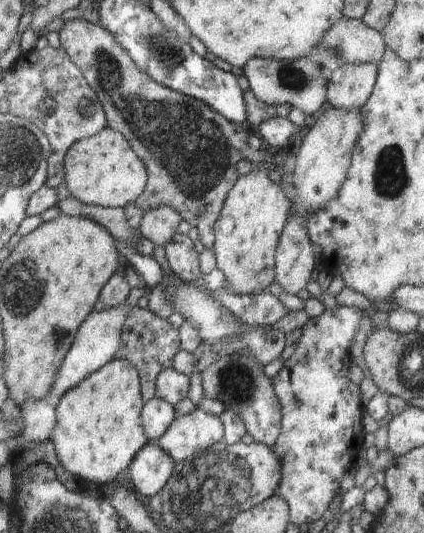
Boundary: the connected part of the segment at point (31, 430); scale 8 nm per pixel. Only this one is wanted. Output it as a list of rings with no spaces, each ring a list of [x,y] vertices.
[[[29,398],[21,404],[20,411],[25,422],[23,435],[27,442],[38,444],[50,442],[53,436],[53,428],[57,424],[57,410],[43,400],[44,398]]]

